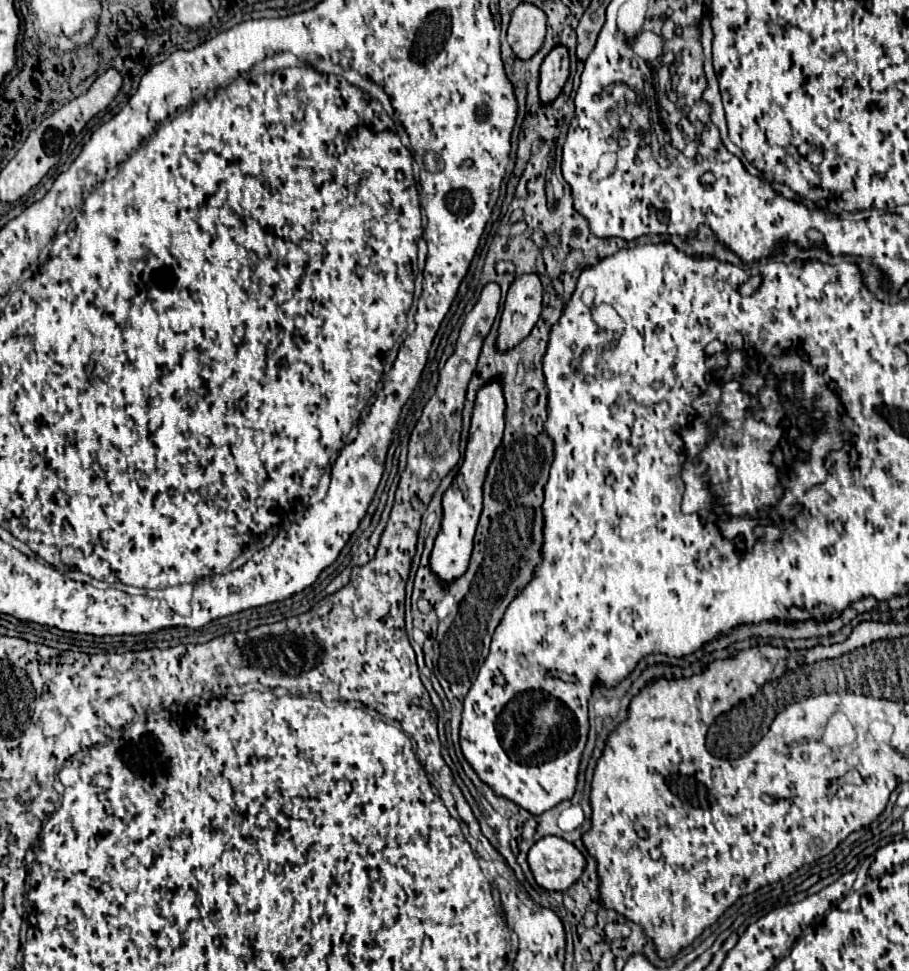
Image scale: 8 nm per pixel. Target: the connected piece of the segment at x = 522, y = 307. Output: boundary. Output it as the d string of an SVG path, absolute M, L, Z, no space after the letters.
M520 274L508 288L498 326L496 350L506 352L520 344L534 328L542 310L542 284L538 274Z

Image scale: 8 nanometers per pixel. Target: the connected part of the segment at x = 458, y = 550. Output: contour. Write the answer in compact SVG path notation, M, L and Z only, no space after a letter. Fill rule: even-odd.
M498 380L486 384L478 392L464 464L442 496L442 528L438 532L438 538L430 554L430 570L444 586L448 586L452 580L460 578L468 570L474 532L476 532L476 524L482 512L482 484L486 478L486 470L494 458L494 452L500 446L502 432L504 432L504 408L506 404L504 404L502 386ZM460 476L462 476L462 482L460 482Z

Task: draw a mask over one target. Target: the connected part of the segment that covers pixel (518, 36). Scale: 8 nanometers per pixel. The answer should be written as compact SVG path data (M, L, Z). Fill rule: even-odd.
M518 4L512 12L512 20L508 26L508 44L516 58L530 60L542 46L546 36L546 14L532 4Z

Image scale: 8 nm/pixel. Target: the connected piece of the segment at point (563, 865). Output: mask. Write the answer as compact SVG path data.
M544 836L528 850L528 864L538 886L564 892L580 878L586 860L582 852L564 838Z

